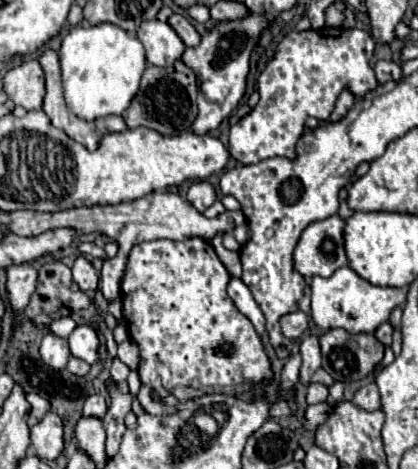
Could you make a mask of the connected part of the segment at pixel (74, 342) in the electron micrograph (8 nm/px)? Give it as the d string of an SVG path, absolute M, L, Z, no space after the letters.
M88 324L76 326L74 332L68 336L68 344L70 344L72 356L76 356L80 360L86 360L88 364L96 364L100 361L98 352L100 340L92 326L88 326Z

